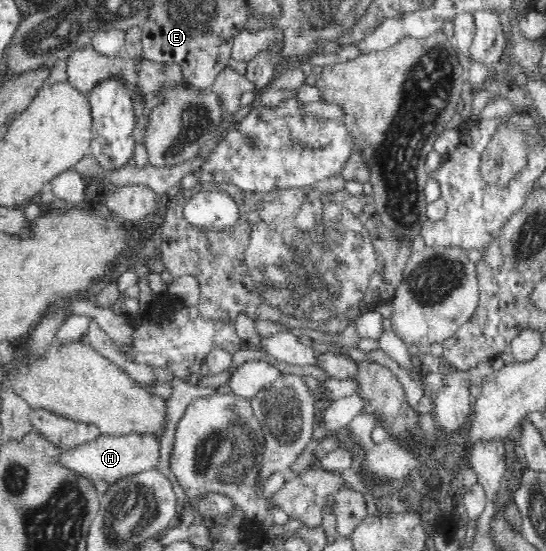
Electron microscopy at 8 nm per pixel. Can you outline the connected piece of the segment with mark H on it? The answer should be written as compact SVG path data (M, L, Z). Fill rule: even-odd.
M139 432L130 433L124 436L106 436L86 444L79 445L73 449L64 450L61 455L61 462L87 477L90 480L100 479L108 484L115 483L127 475L138 474L143 471L150 471L159 465L161 457L161 437L163 433Z

